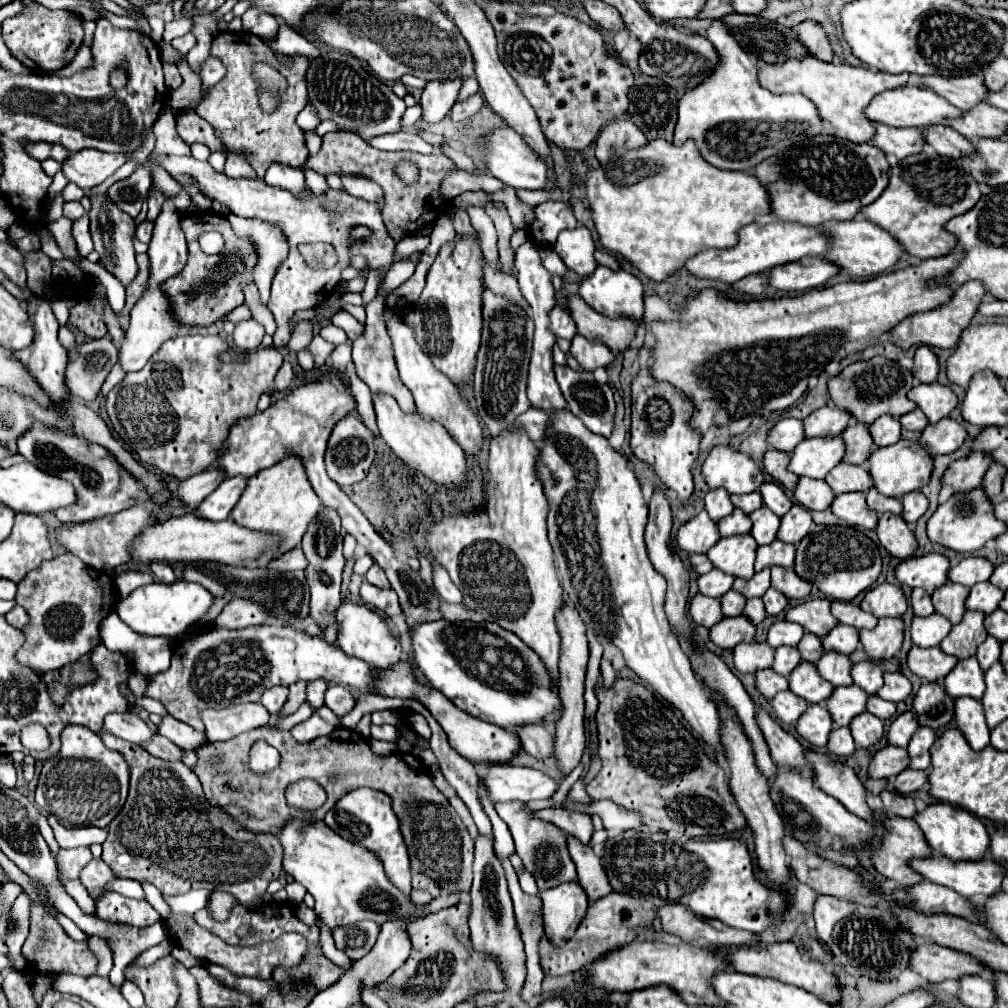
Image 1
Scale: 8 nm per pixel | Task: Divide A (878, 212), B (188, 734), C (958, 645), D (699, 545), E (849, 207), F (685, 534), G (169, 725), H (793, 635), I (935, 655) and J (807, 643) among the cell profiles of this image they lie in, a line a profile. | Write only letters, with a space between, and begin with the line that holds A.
A
B G
C
D F
E
H
I
J

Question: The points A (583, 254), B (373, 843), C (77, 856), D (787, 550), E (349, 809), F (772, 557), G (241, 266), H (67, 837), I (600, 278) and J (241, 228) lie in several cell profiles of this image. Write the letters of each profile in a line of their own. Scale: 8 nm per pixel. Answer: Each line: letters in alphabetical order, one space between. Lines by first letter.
A
B E
C
D F
G
H
I
J

